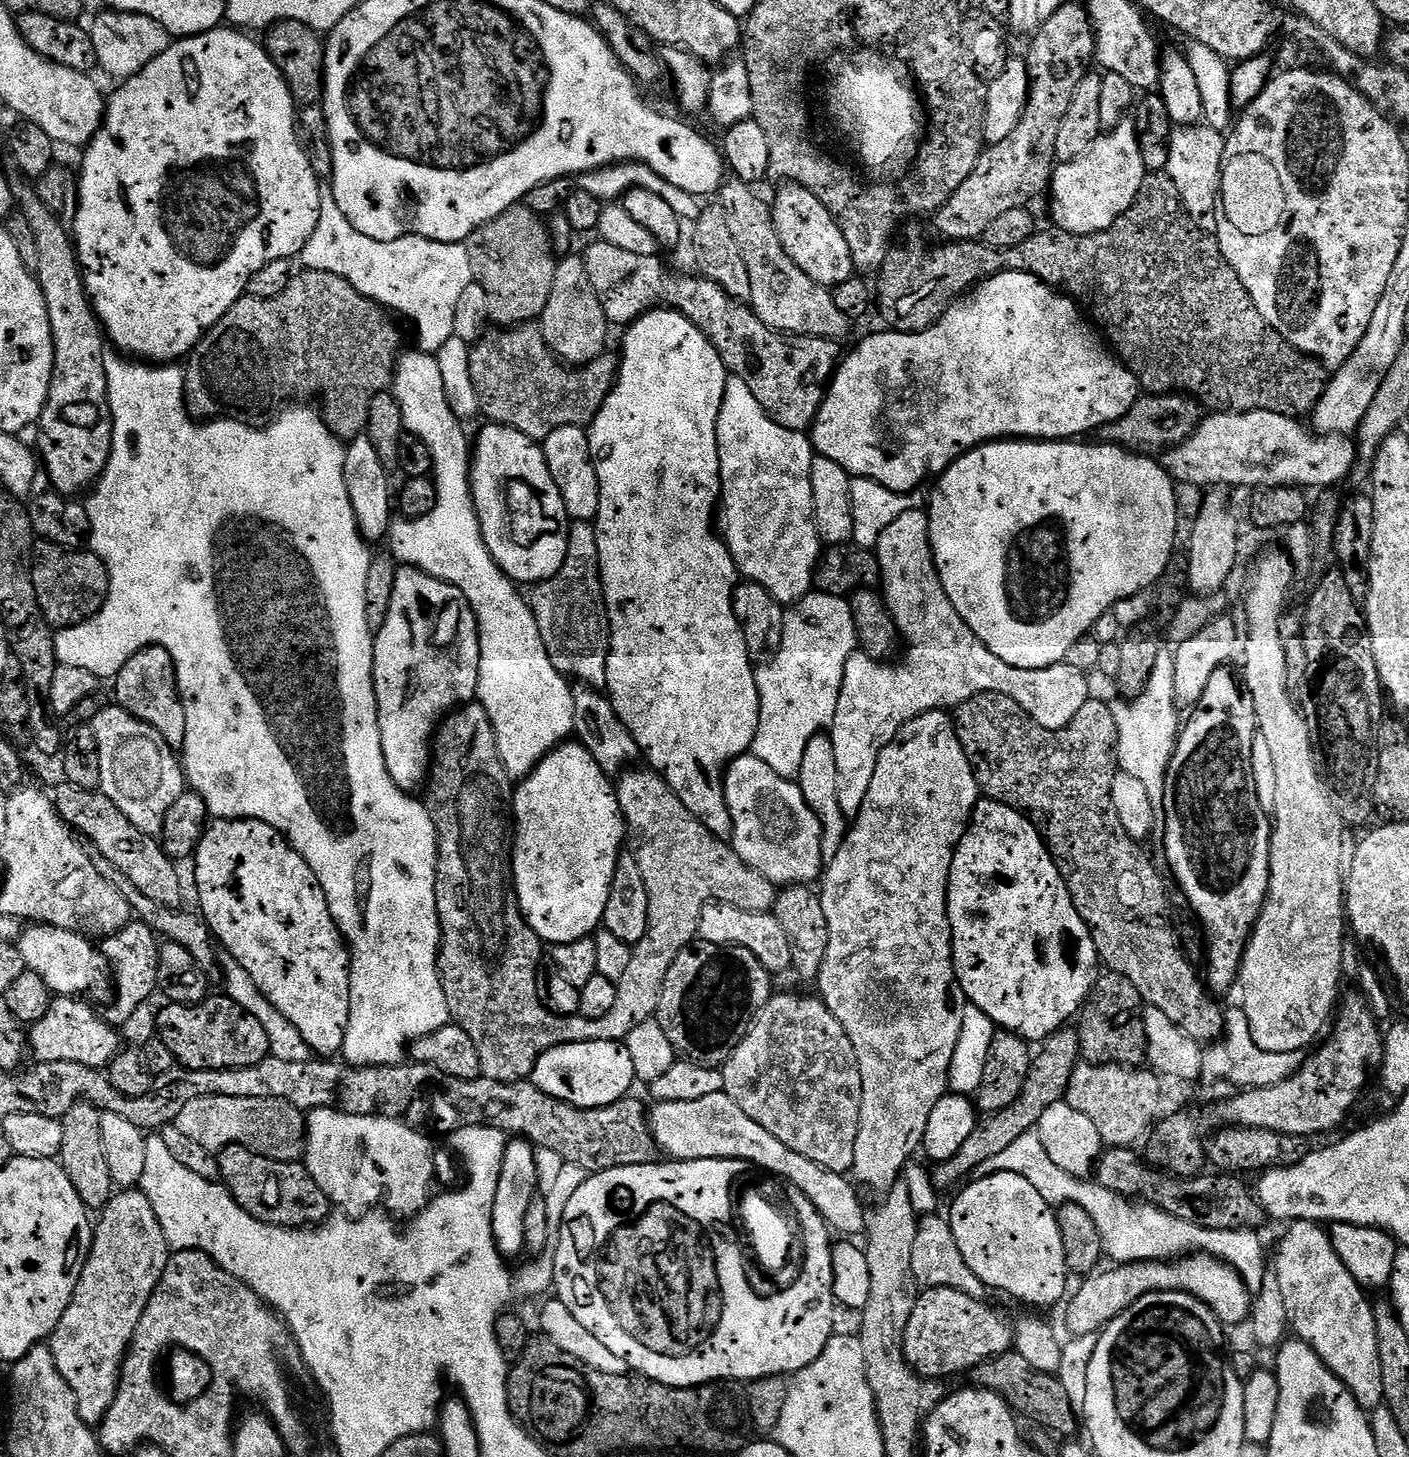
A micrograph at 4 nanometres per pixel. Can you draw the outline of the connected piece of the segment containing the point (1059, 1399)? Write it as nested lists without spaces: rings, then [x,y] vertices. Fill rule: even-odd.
[[[1005,1354],[982,1362],[970,1373],[971,1383],[977,1389],[986,1392],[997,1392],[1017,1417],[1029,1420],[1048,1432],[1057,1432],[1060,1436],[1068,1436],[1078,1428],[1078,1420],[1072,1417],[1070,1401],[1064,1395],[1060,1381],[1055,1375],[1039,1373],[1034,1370],[1020,1356]]]

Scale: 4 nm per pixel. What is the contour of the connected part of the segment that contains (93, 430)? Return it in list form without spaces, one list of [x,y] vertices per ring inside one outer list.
[[[19,183],[11,185],[10,196],[15,203],[16,200],[20,203],[20,212],[32,235],[32,248],[36,251],[34,275],[40,283],[40,294],[52,335],[52,377],[38,421],[40,437],[35,447],[43,471],[44,468],[48,471],[48,480],[52,483],[49,485],[62,496],[76,498],[79,492],[87,493],[104,475],[112,449],[112,421],[107,409],[108,383],[104,369],[106,340],[102,335],[102,326],[92,311],[88,293],[84,290],[69,229],[65,225],[63,228],[59,222],[61,219],[45,207],[31,183]]]

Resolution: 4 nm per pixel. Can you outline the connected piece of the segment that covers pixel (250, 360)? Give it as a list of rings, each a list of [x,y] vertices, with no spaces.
[[[304,270],[301,273],[301,276],[300,273],[293,275],[290,286],[286,286],[286,290],[282,290],[282,294],[278,294],[278,298],[254,298],[247,294],[241,296],[238,302],[234,302],[234,306],[230,306],[227,314],[188,353],[186,363],[183,365],[183,403],[188,416],[200,422],[207,422],[215,418],[218,420],[233,420],[236,424],[244,424],[246,428],[262,428],[277,415],[278,410],[291,405],[293,402],[311,401],[308,399],[313,396],[314,399],[320,400],[320,404],[318,403],[320,419],[323,420],[325,427],[332,432],[337,440],[351,442],[367,429],[370,402],[374,402],[374,398],[380,392],[389,391],[393,379],[393,369],[398,359],[396,332],[392,329],[391,322],[387,320],[389,317],[371,300],[366,300],[357,292],[353,292],[352,287],[342,278],[325,272]]]

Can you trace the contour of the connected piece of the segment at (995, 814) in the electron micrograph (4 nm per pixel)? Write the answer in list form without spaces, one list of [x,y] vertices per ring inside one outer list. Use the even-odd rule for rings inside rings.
[[[987,798],[977,803],[976,809],[972,812],[972,818],[968,821],[966,834],[960,840],[959,846],[952,859],[952,869],[948,879],[948,922],[952,931],[952,970],[955,983],[964,991],[967,1003],[977,1008],[982,1014],[992,1020],[997,1029],[1010,1032],[1013,1036],[1020,1036],[1021,1039],[1029,1042],[1043,1042],[1054,1032],[1060,1031],[1069,1023],[1068,1020],[1077,1015],[1084,1007],[1084,999],[1090,994],[1098,979],[1098,957],[1094,938],[1082,922],[1074,902],[1070,898],[1070,890],[1058,870],[1058,866],[1052,861],[1052,855],[1044,845],[1036,827],[1020,812],[1015,812],[1010,806],[1000,804],[996,800]]]

